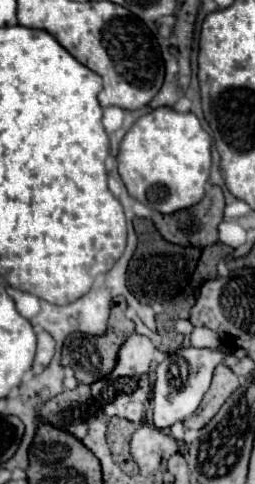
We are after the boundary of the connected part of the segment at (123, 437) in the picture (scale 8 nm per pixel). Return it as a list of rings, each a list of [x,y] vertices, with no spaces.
[[[113,417],[109,421],[109,429],[107,429],[107,443],[111,447],[111,453],[113,453],[113,461],[119,465],[119,467],[131,467],[131,455],[129,455],[129,441],[131,441],[131,435],[133,435],[133,429],[137,427],[137,423],[125,423],[123,421],[123,427],[119,429],[119,419]]]

